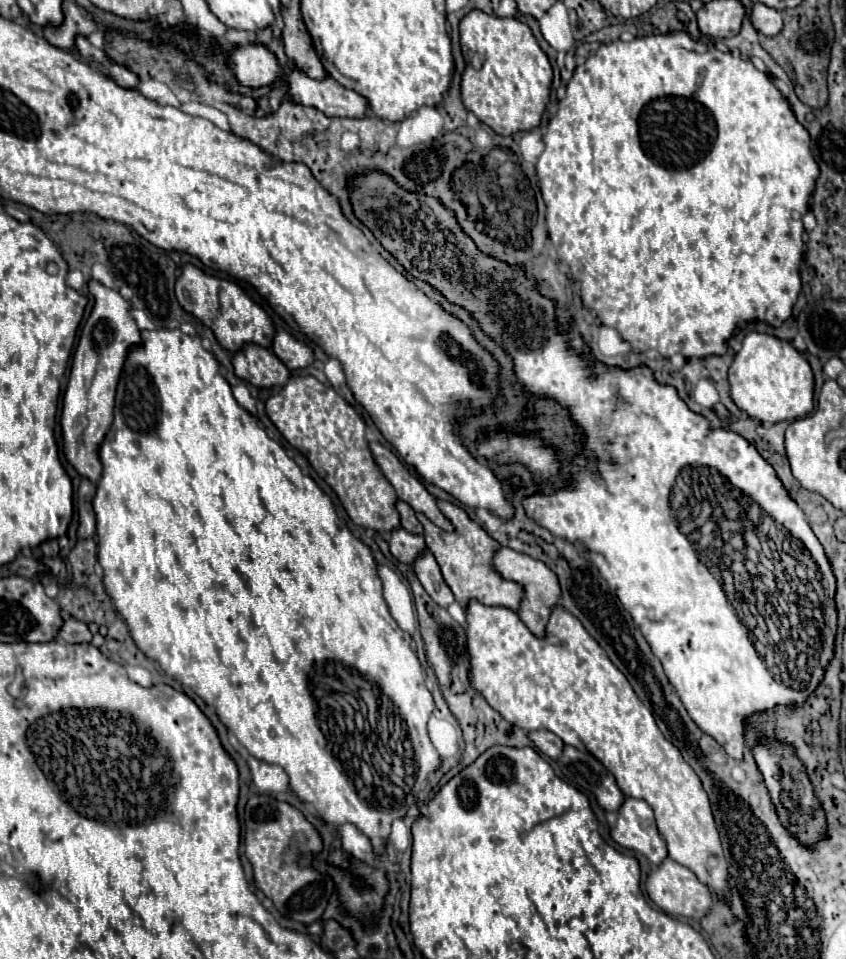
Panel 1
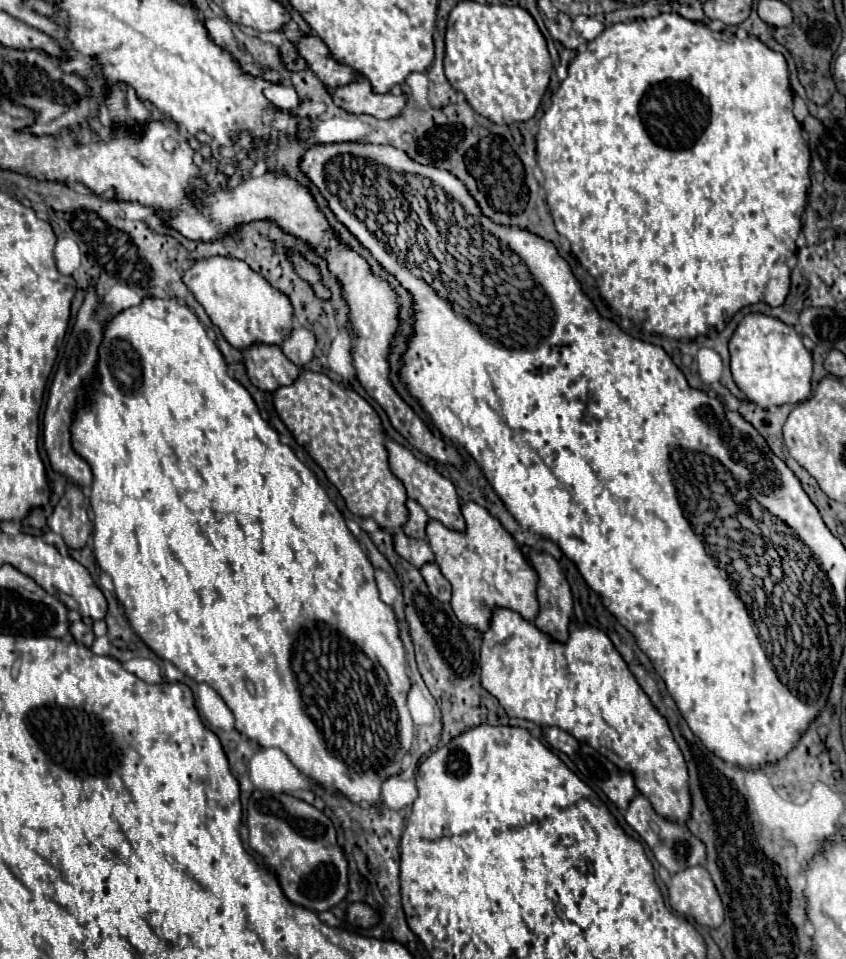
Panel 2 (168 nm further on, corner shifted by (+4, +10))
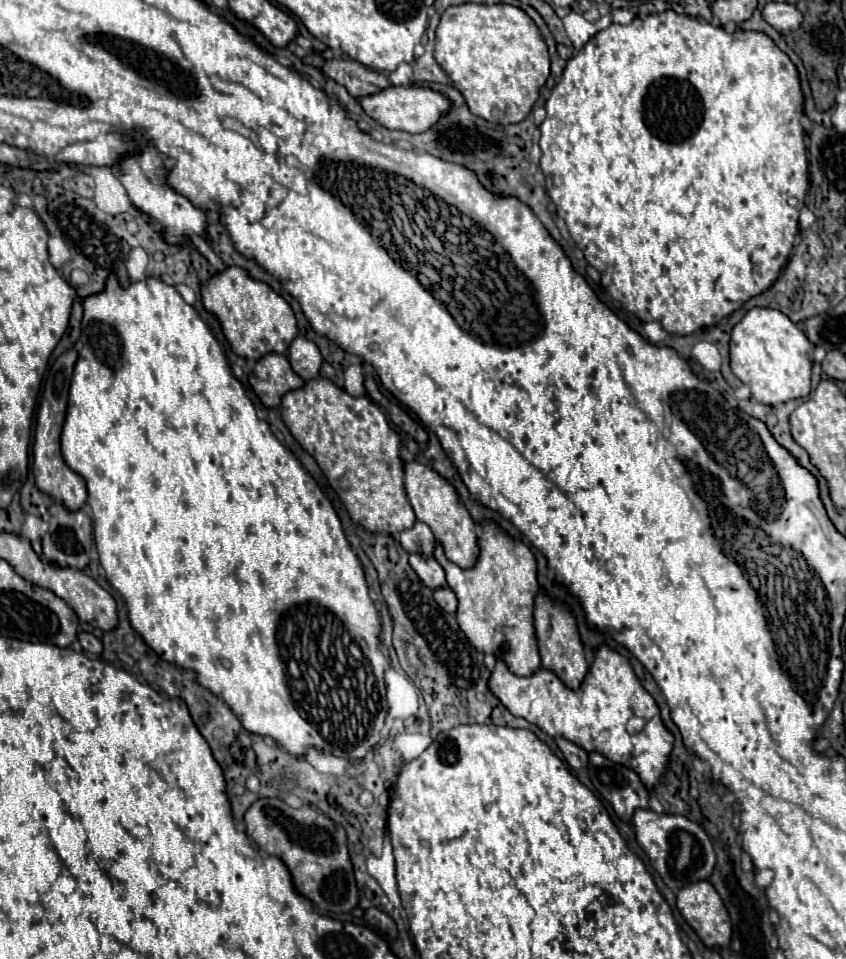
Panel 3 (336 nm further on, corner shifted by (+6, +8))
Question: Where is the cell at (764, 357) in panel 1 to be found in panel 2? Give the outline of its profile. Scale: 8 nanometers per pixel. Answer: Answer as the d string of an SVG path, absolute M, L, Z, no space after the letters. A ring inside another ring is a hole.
M747 314L731 338L731 374L739 390L761 408L799 404L811 394L813 360L793 326L765 314Z

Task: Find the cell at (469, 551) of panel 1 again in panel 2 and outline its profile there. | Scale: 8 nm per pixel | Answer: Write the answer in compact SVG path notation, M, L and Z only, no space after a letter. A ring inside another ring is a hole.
M465 502L461 504L461 512L467 524L463 532L449 530L439 520L429 520L427 524L427 540L435 554L435 562L453 586L451 606L455 616L463 624L475 624L481 632L489 628L491 610L495 606L511 608L525 620L533 622L539 610L535 596L537 576L531 564L521 554L517 542L483 506Z

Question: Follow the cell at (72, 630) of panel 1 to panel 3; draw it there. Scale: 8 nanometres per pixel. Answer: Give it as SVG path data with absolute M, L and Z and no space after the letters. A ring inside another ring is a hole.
M81 632L79 634L79 642L83 646L83 650L93 652L93 654L100 655L103 651L103 644L96 636L89 632Z

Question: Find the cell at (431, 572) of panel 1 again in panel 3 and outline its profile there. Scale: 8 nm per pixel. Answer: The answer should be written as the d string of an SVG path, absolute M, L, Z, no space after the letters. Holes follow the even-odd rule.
M439 588L439 590L435 590L433 594L435 594L437 604L439 604L443 610L447 610L449 614L455 614L455 612L457 612L457 596L453 594L451 588Z

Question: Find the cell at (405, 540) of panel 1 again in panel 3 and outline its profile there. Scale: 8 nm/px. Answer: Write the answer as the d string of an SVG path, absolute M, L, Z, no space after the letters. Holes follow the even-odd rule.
M411 554L409 562L411 562L413 570L417 572L417 576L425 582L425 586L429 586L431 590L447 588L445 572L443 572L443 568L439 566L439 562L435 558L427 558L423 554Z

